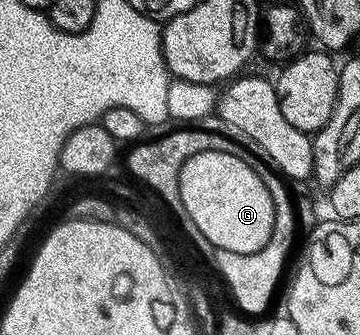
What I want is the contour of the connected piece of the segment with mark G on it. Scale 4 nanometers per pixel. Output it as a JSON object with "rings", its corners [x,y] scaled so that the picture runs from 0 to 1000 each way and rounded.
{"rings":[[[619,454],[528,466],[494,522],[494,588],[594,746],[700,758],[736,734],[761,684],[756,591],[722,543],[722,519],[667,466]]]}

